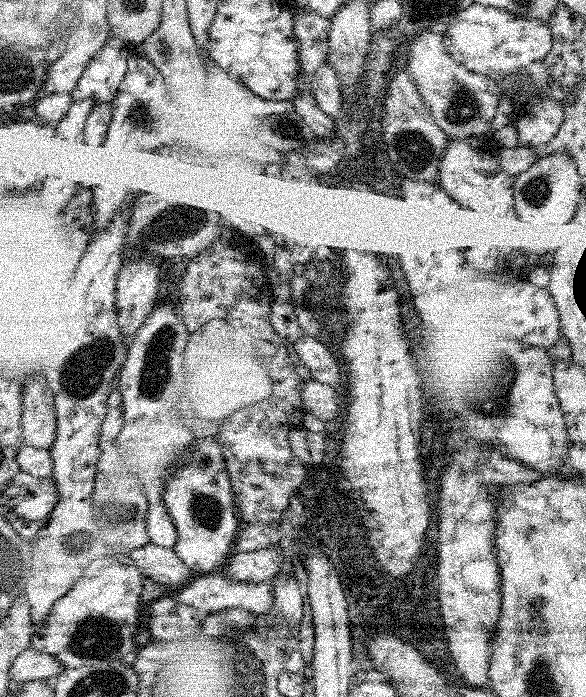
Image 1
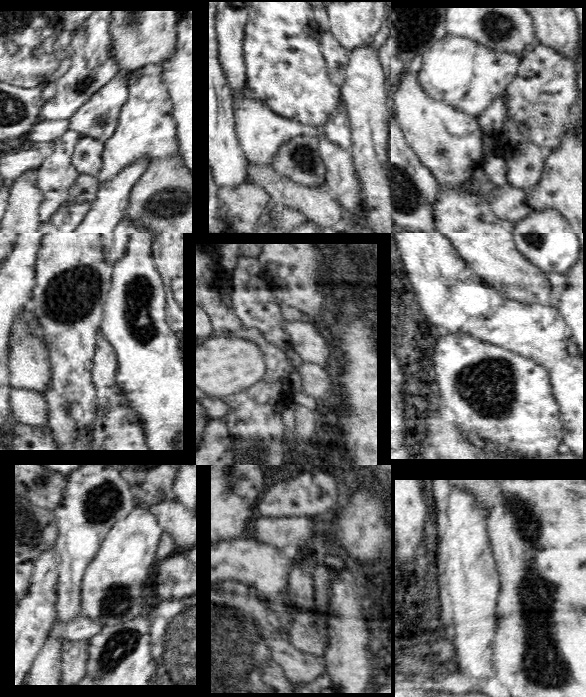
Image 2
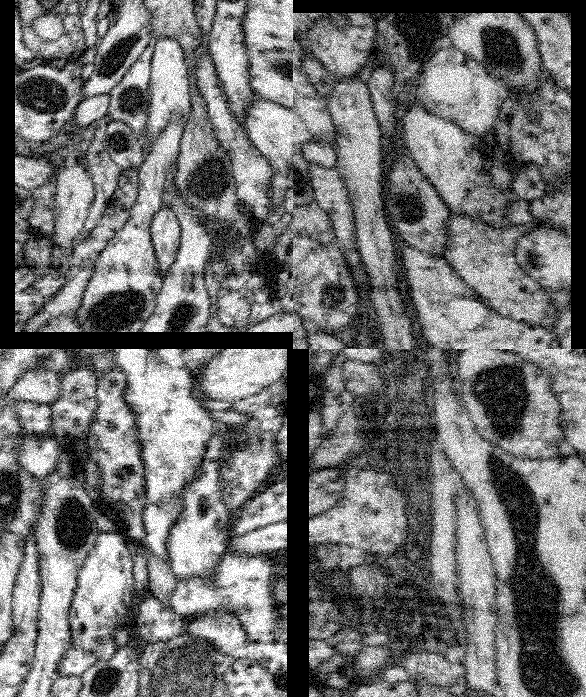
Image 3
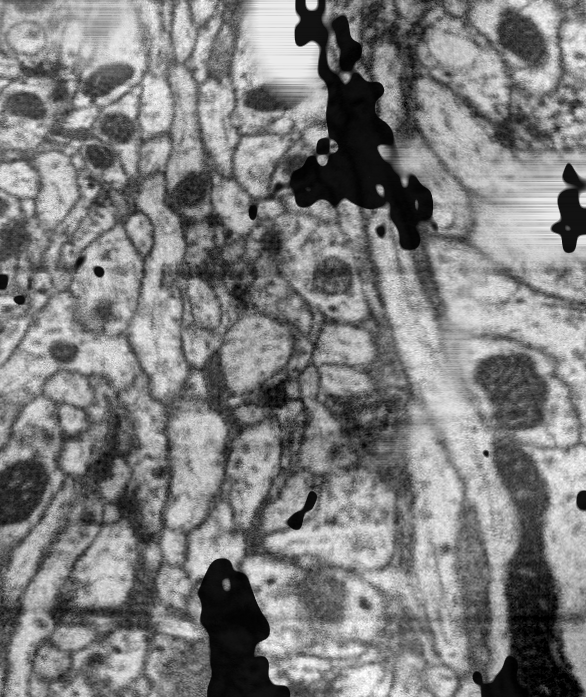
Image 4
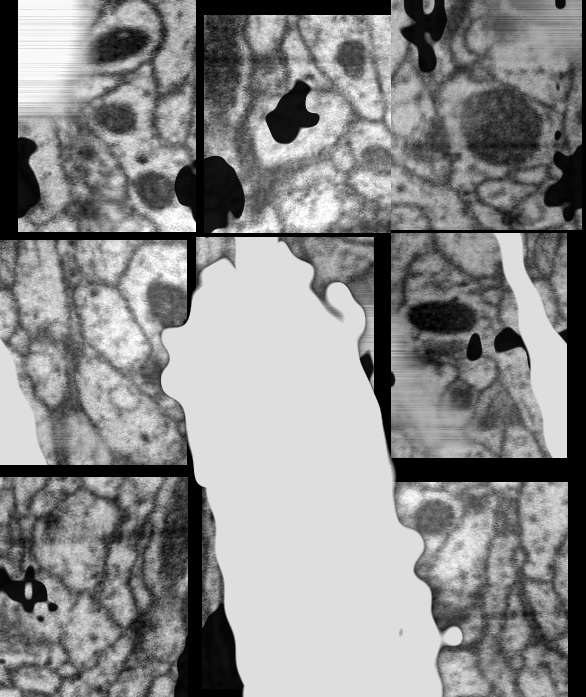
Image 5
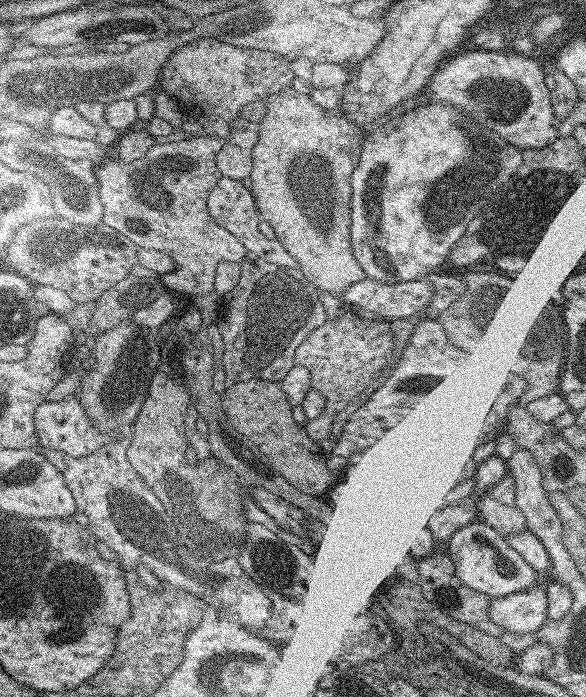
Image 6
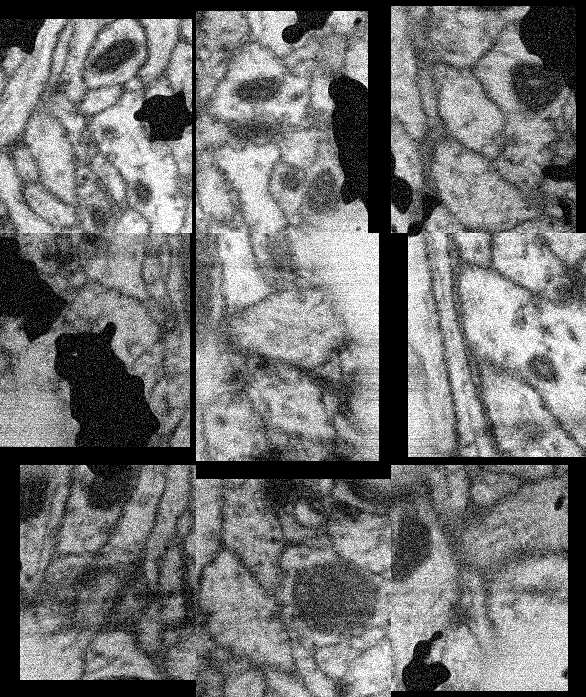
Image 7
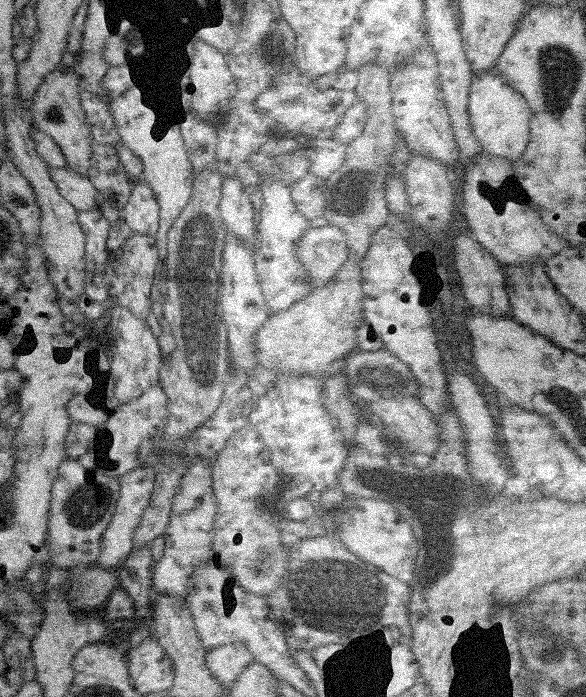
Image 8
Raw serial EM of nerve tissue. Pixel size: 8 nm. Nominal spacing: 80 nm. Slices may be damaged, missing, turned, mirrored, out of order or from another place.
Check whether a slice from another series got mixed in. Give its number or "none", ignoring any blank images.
6

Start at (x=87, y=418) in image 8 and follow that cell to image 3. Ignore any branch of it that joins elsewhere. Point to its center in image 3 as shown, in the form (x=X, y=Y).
(x=39, y=386)

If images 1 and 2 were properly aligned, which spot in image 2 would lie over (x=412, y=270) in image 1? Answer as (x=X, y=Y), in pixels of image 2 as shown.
(x=402, y=246)

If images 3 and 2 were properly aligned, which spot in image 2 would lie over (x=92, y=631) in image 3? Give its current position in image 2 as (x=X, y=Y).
(x=111, y=592)

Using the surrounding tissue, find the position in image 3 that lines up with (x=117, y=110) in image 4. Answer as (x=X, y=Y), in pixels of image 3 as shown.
(x=132, y=83)

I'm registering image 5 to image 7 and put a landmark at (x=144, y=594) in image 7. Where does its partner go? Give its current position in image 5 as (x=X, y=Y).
(x=489, y=614)

